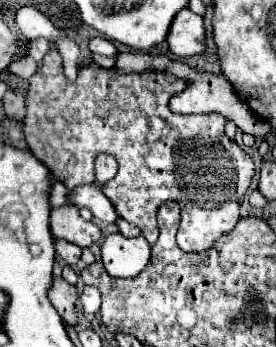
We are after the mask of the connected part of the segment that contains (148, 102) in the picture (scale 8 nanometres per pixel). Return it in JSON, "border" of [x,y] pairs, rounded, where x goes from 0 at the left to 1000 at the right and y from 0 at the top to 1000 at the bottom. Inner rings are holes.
{"border":[[[185,141],[134,210],[105,228],[98,331],[83,378],[112,441],[170,476],[170,487],[236,533],[279,539],[337,527],[337,464],[359,441],[402,441],[424,470],[424,504],[373,533],[373,556],[409,585],[424,620],[496,648],[540,706],[562,706],[569,671],[569,602],[598,579],[641,579],[656,591],[656,648],[641,706],[670,729],[757,723],[793,683],[830,671],[866,637],[866,585],[909,533],[917,464],[909,452],[815,389],[815,337],[793,326],[750,331],[641,331],[612,314],[612,285],[678,251],[670,228],[620,210],[460,210],[424,216],[409,199],[366,199],[351,187],[301,187],[286,222],[257,239],[228,216],[228,176],[214,147]]]}

